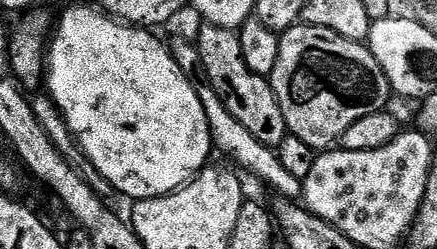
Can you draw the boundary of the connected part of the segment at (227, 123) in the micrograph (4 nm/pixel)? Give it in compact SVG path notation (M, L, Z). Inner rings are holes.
M178 39L175 43L171 42L169 44L169 49L174 54L176 65L180 65L183 73L190 78L190 84L196 89L196 93L200 97L200 105L204 105L204 113L208 117L208 125L210 126L211 144L217 150L219 147L232 162L239 163L244 170L251 171L252 174L275 187L279 196L295 201L301 200L304 195L303 180L292 177L292 173L288 173L288 169L284 169L275 148L256 141L256 137L252 137L252 133L248 133L248 129L244 129L244 125L240 125L240 121L236 121L236 117L232 117L232 113L228 113L228 109L216 93L216 89L212 89L212 85L206 80L206 73L202 69L197 46L191 40L189 43L186 39Z

